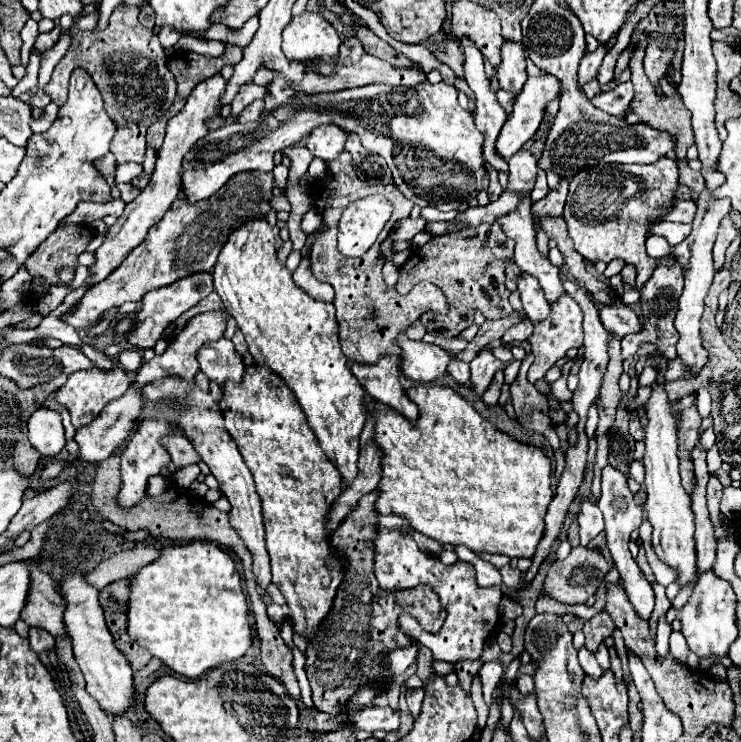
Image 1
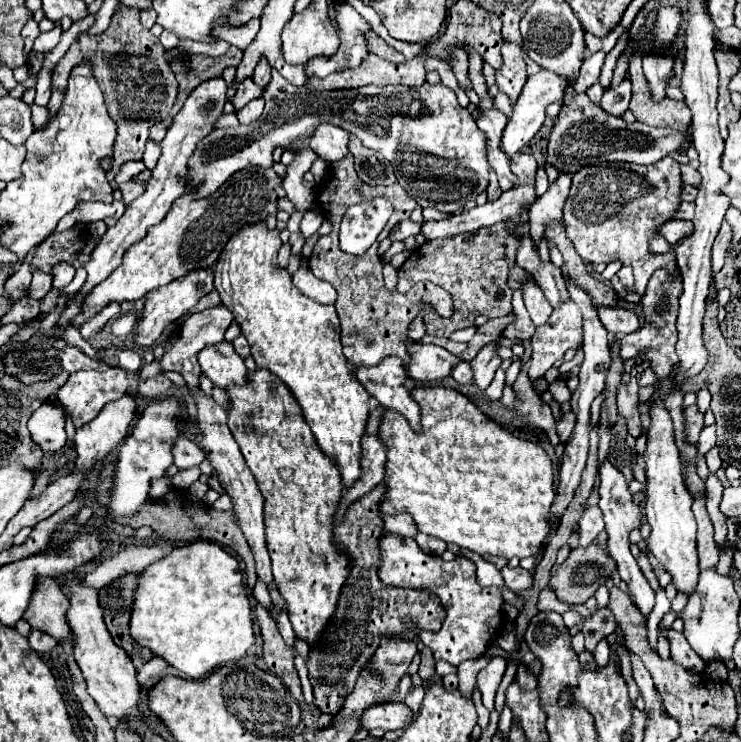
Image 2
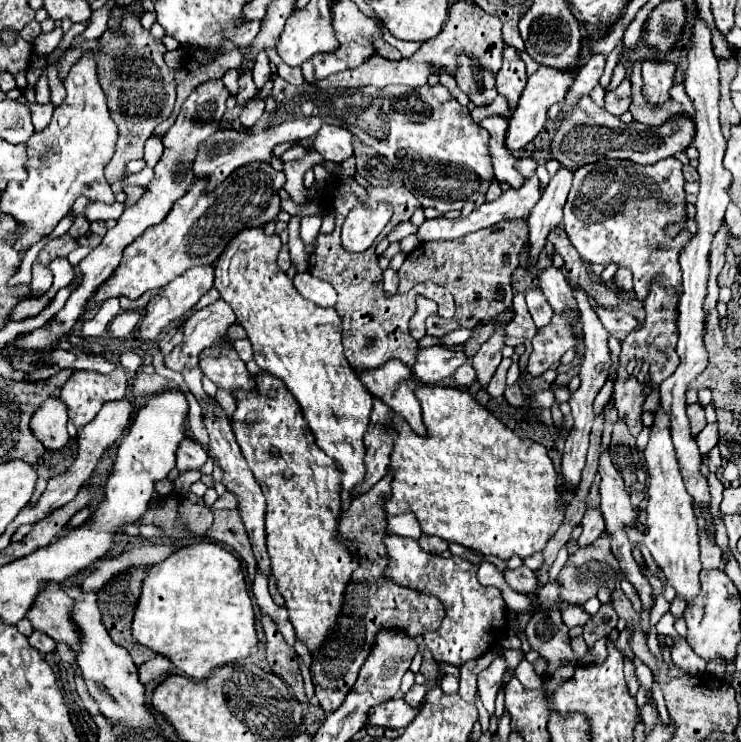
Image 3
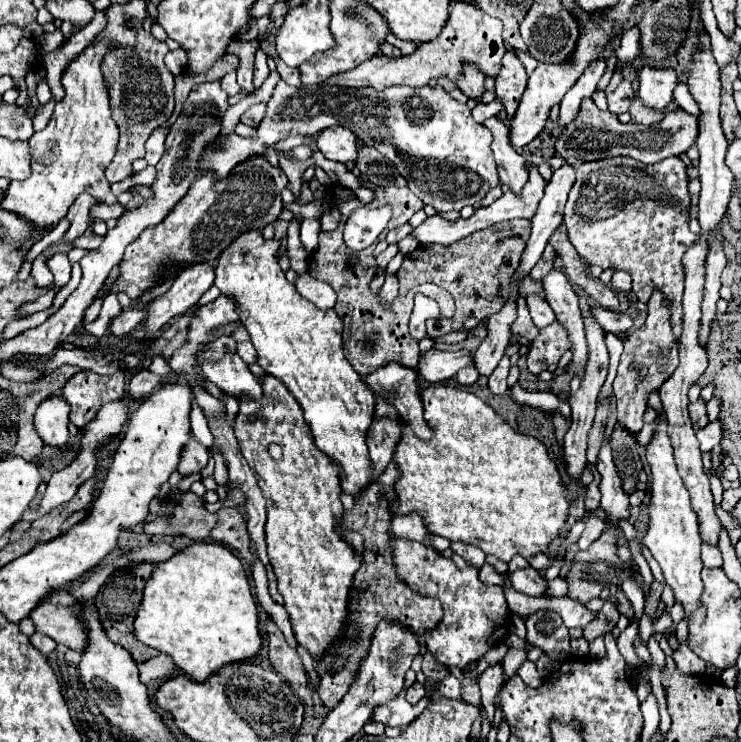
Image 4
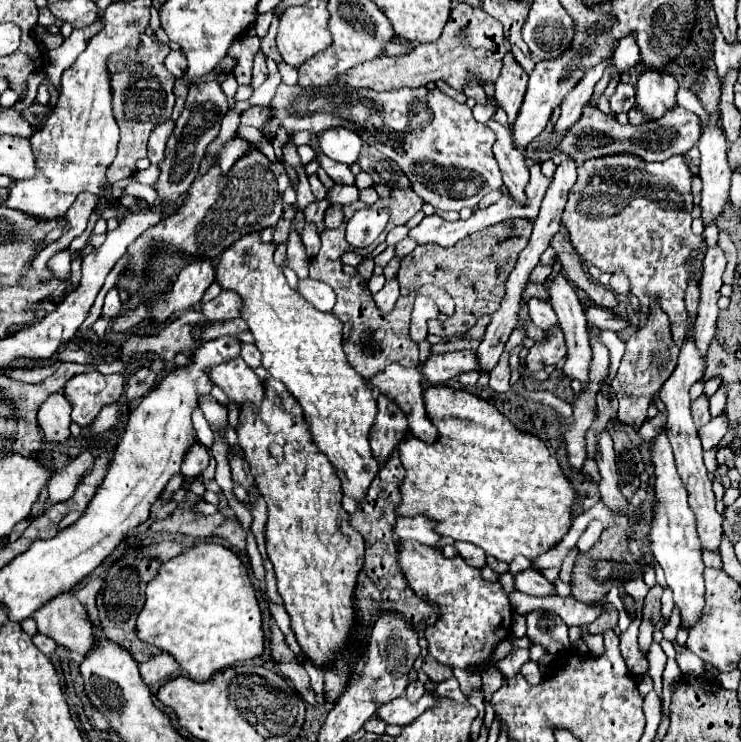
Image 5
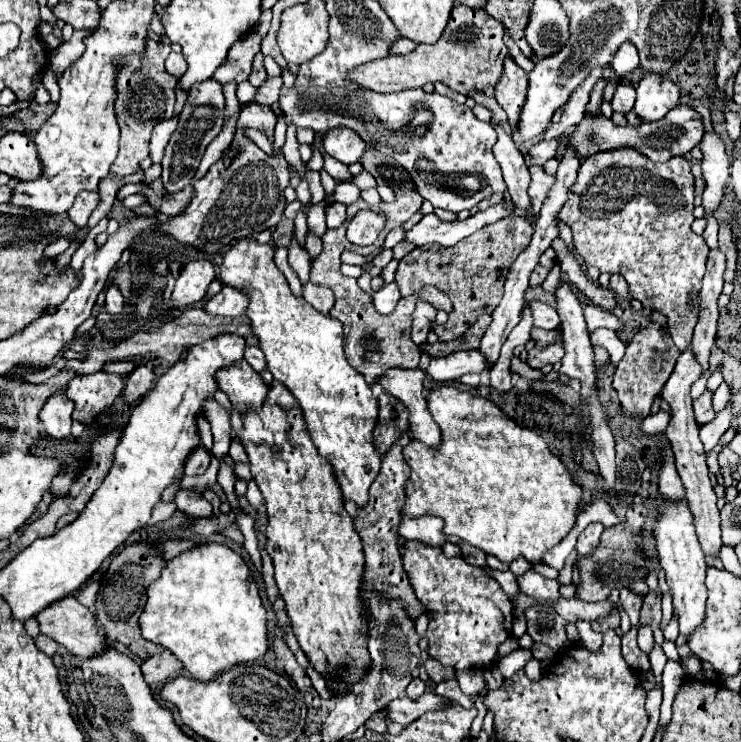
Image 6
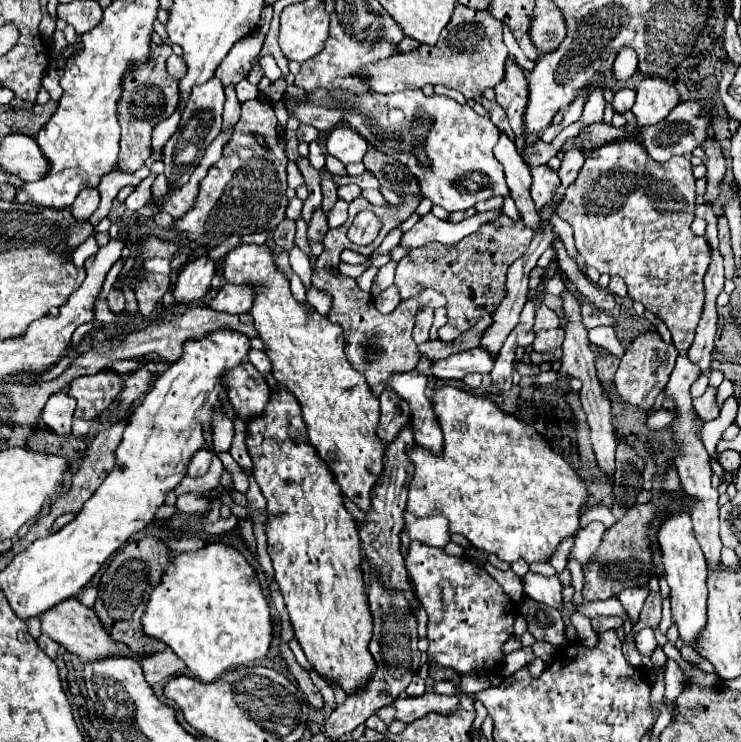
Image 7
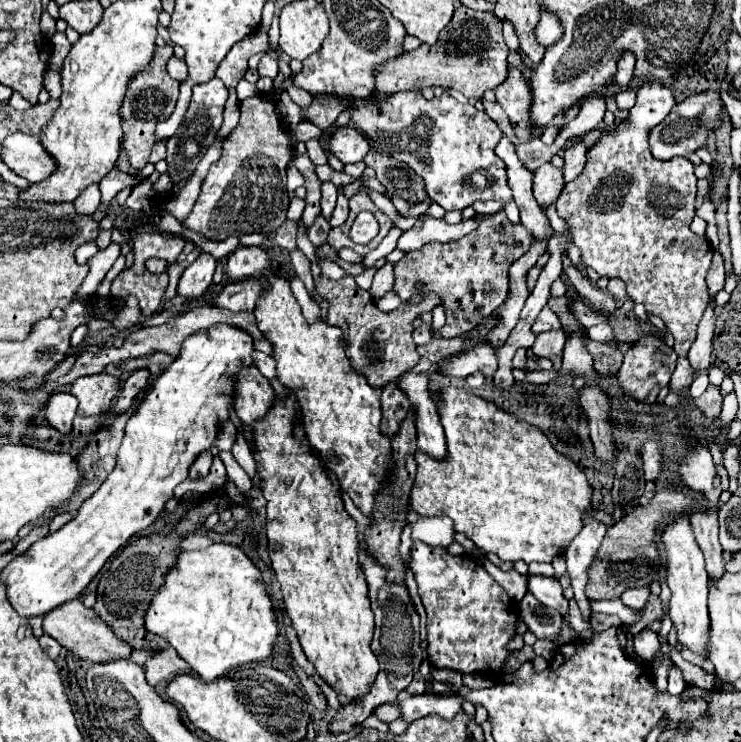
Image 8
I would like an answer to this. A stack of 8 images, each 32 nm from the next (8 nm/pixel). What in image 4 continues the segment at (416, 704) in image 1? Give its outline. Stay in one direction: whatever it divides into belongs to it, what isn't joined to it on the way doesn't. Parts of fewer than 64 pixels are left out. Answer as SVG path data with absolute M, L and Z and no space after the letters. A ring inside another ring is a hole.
M414 682L408 690L406 690L406 694L404 694L404 698L410 702L410 704L416 704L420 698L424 698L426 696L426 688L424 688L424 684L418 684L418 682Z

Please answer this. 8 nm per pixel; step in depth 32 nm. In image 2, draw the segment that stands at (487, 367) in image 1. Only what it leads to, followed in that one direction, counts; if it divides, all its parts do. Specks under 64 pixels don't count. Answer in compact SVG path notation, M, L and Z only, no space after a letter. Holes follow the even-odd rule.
M496 342L486 344L486 346L478 352L478 356L470 362L472 372L474 372L474 384L476 384L482 392L484 392L484 390L488 388L488 384L492 382L492 378L494 378L496 370L500 368L500 364L502 364L502 360L500 360L498 354L496 354Z

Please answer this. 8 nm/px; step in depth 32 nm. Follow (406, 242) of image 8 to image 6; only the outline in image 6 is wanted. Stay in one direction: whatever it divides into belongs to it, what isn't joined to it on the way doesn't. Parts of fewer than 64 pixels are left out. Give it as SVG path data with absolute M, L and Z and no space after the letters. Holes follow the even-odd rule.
M506 200L490 206L488 210L478 210L466 220L458 222L444 222L436 214L426 214L412 230L406 232L406 240L414 242L416 246L424 246L430 242L438 242L440 246L448 248L456 242L464 240L466 236L478 232L484 226L490 226L502 218L508 218L510 212L506 210Z

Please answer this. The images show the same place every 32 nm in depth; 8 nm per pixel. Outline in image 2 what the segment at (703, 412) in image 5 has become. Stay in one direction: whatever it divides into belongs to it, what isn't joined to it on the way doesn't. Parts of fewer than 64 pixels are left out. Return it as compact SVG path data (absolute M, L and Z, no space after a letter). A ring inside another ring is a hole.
M688 406L684 410L684 434L686 434L686 442L688 444L698 444L698 436L702 432L702 414L698 412L698 406Z

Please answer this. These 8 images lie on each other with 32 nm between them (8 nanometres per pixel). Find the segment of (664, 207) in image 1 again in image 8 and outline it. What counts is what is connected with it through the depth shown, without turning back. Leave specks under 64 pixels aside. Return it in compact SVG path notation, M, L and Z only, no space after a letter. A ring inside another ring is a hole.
M646 80L640 84L636 104L630 110L630 118L620 126L612 126L594 148L588 150L588 160L580 176L564 186L556 200L558 216L568 222L574 234L574 244L580 248L582 262L604 276L618 276L628 286L628 296L634 304L644 304L646 312L658 316L674 336L674 350L678 356L686 356L696 336L696 326L708 306L706 272L712 260L712 248L704 236L696 236L690 230L694 218L696 176L694 164L688 158L672 158L668 162L656 160L648 152L648 130L660 124L672 106L676 104L674 92L660 80Z

